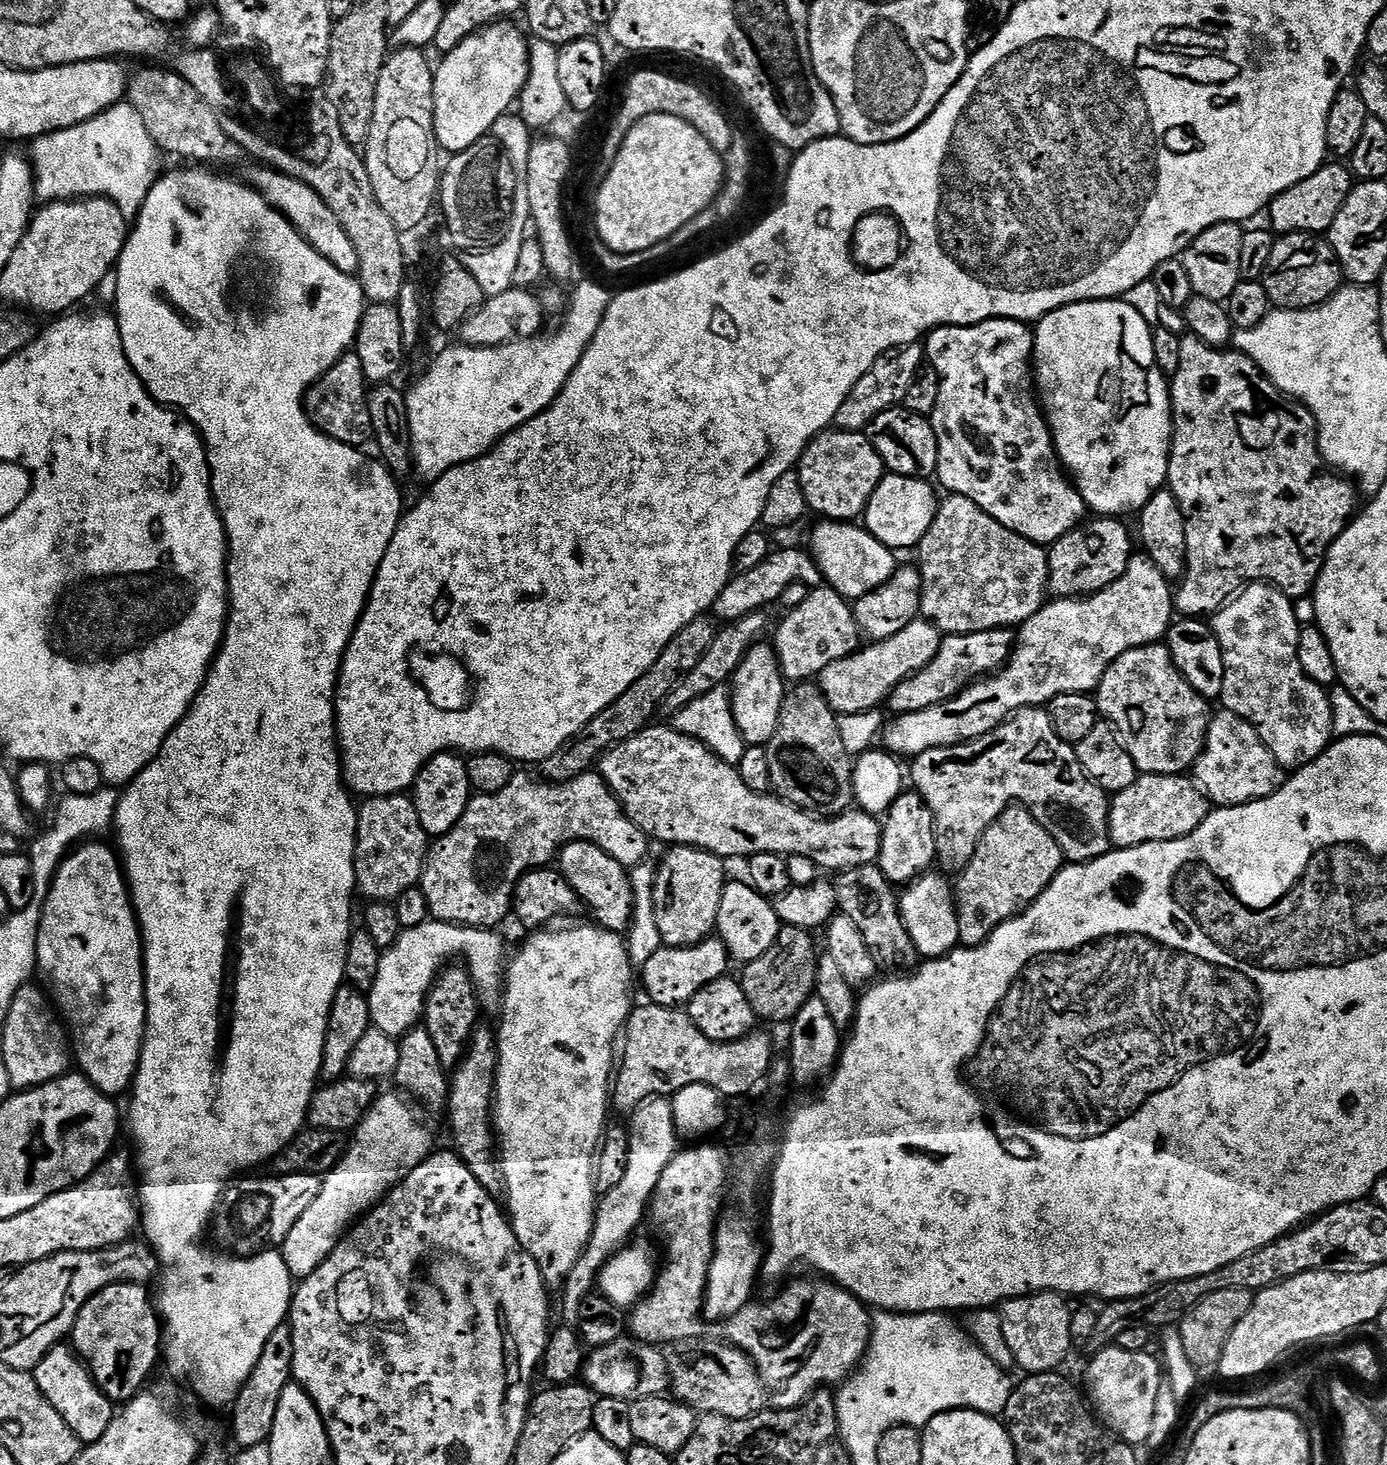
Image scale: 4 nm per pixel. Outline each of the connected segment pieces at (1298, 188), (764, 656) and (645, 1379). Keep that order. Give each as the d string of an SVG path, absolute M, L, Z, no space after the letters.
M1325 162L1321 168L1310 178L1290 186L1282 194L1278 194L1266 209L1267 223L1271 231L1276 234L1287 234L1290 232L1311 232L1313 234L1327 233L1328 227L1338 218L1338 210L1346 202L1354 187L1354 177L1347 167L1340 164Z
M761 642L748 649L742 658L738 670L730 681L732 713L738 730L744 735L745 745L760 744L767 746L770 738L774 738L775 727L778 726L778 714L782 708L786 681L780 675L780 664L776 653L767 643Z
M621 1338L587 1353L583 1363L582 1380L597 1397L619 1400L641 1400L647 1396L663 1395L670 1384L668 1360L659 1347L637 1342L632 1338Z

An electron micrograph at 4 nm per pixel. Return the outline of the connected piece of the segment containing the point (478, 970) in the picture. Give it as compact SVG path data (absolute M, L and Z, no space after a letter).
M431 918L422 926L403 929L392 947L383 949L378 974L366 992L372 1024L387 1036L397 1038L417 1027L424 1014L424 998L436 980L437 972L449 963L448 956L461 956L465 960L461 961L472 976L472 985L479 999L485 1005L495 1005L502 988L502 973L506 968L504 940L498 933L496 930L469 928Z

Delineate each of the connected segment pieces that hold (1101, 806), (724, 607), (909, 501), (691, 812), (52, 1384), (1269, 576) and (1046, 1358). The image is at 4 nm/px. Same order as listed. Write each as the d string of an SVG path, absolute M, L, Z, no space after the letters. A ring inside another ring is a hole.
M1043 707L1022 708L1019 712L1013 712L1004 723L1000 724L994 730L990 730L986 734L982 734L978 738L968 740L964 744L951 744L945 748L931 748L915 757L911 761L912 772L910 768L910 780L914 783L915 791L926 802L926 806L932 811L932 817L936 823L936 858L939 867L944 867L945 873L953 872L959 874L963 872L964 867L970 862L970 858L974 854L974 850L978 846L978 842L982 838L982 834L1003 814L1008 808L1017 804L1019 807L1027 808L1028 813L1039 822L1043 828L1054 838L1054 842L1058 842L1058 846L1064 851L1065 857L1069 861L1085 864L1087 860L1096 860L1100 856L1113 851L1114 845L1108 836L1108 810L1110 807L1109 793L1103 792L1100 787L1092 781L1091 778L1084 773L1082 766L1076 760L1076 749L1073 745L1068 744L1062 738L1058 738L1058 734L1054 730L1054 726L1050 722L1047 711Z
M781 548L769 551L768 557L754 570L746 570L733 575L722 594L716 599L714 616L717 621L727 622L737 620L751 612L767 609L767 604L775 605L780 599L782 590L791 584L805 584L810 590L821 583L822 577L819 566L807 551L797 548Z
M885 475L874 490L870 502L864 508L863 527L867 528L869 534L878 538L878 542L882 542L887 548L893 550L915 549L926 534L926 530L930 530L936 517L937 489L935 487L932 489L930 485L928 480L915 480L909 476Z
M649 726L637 736L613 744L598 761L598 775L608 784L608 789L624 807L626 815L653 841L661 840L664 846L700 848L721 858L747 858L763 852L785 858L801 856L815 862L817 869L829 868L832 874L879 861L882 824L873 813L849 810L839 816L825 818L794 806L775 794L763 796L748 788L747 782L740 777L739 767L718 758L702 742L676 731L672 726L656 727Z
M67 1343L55 1344L51 1350L38 1362L34 1371L38 1390L62 1414L62 1422L74 1430L81 1445L87 1446L98 1442L102 1434L106 1434L114 1415L113 1401L108 1399L102 1389L96 1385L96 1379L92 1377L87 1364L76 1355L75 1351Z
M1191 334L1180 341L1182 355L1178 357L1178 370L1170 378L1172 397L1172 450L1168 454L1167 487L1174 494L1186 522L1186 558L1184 575L1174 592L1174 608L1184 618L1208 618L1220 611L1241 588L1253 582L1267 582L1287 596L1304 598L1316 587L1316 579L1328 555L1328 547L1344 532L1353 519L1357 489L1351 480L1341 478L1325 464L1320 456L1320 442L1316 435L1316 419L1309 408L1277 390L1256 364L1239 350L1211 348Z
M1034 1292L1026 1296L1016 1296L1013 1300L1005 1300L998 1308L1002 1318L1002 1334L1006 1334L1006 1346L1010 1346L1015 1367L1021 1368L1021 1373L1035 1374L1037 1372L1054 1372L1060 1363L1068 1356L1068 1351L1074 1348L1070 1334L1070 1318L1072 1308L1069 1301L1058 1292Z

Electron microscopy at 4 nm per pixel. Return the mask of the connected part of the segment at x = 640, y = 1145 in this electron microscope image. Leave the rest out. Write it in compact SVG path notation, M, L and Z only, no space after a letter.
M652 1097L636 1107L631 1113L630 1127L630 1162L626 1162L626 1174L622 1182L614 1186L614 1190L603 1193L596 1205L596 1221L590 1242L578 1258L574 1270L564 1278L564 1320L576 1322L580 1319L580 1307L587 1296L593 1295L598 1284L598 1277L610 1257L632 1238L632 1231L646 1220L650 1201L658 1186L658 1178L662 1178L662 1170L669 1165L670 1159L676 1156L680 1139L675 1131L672 1104L667 1097Z

